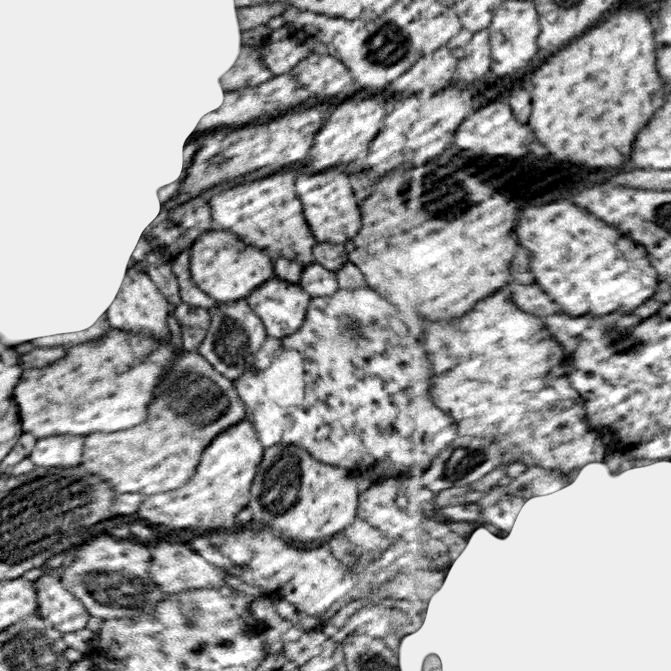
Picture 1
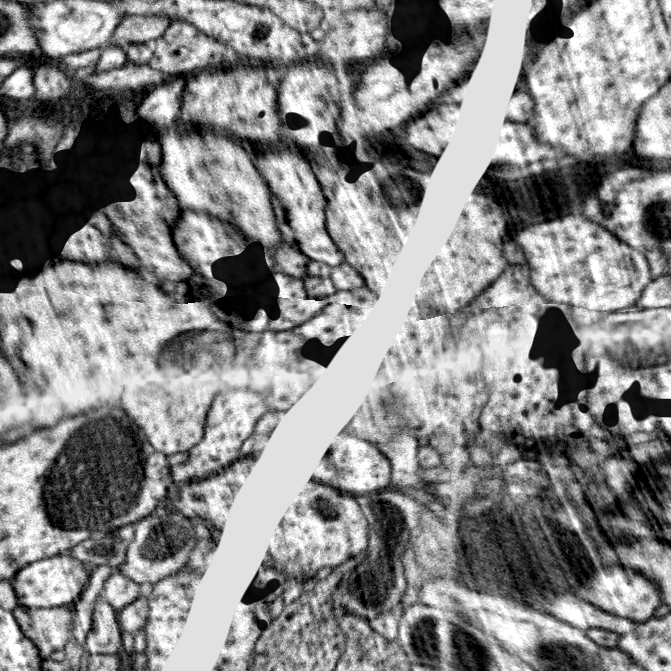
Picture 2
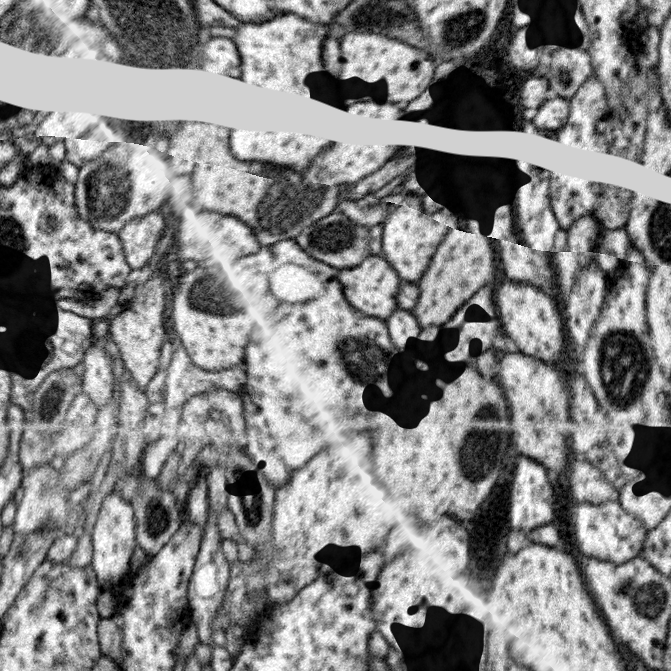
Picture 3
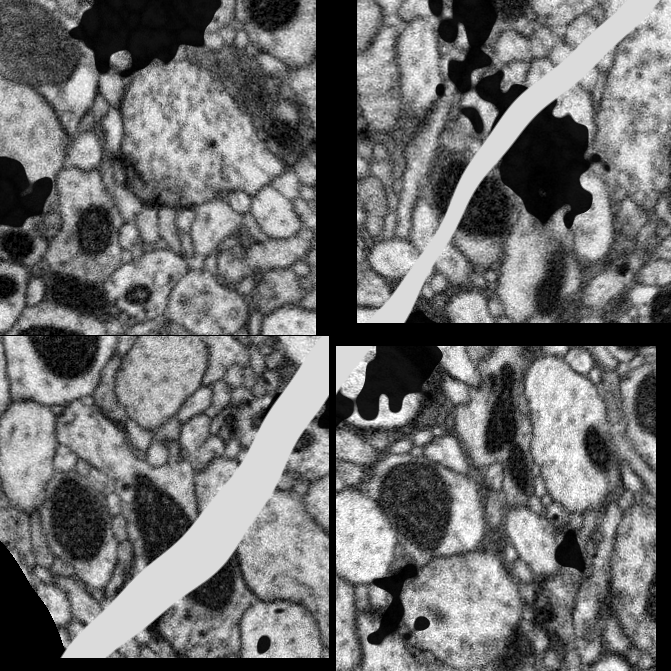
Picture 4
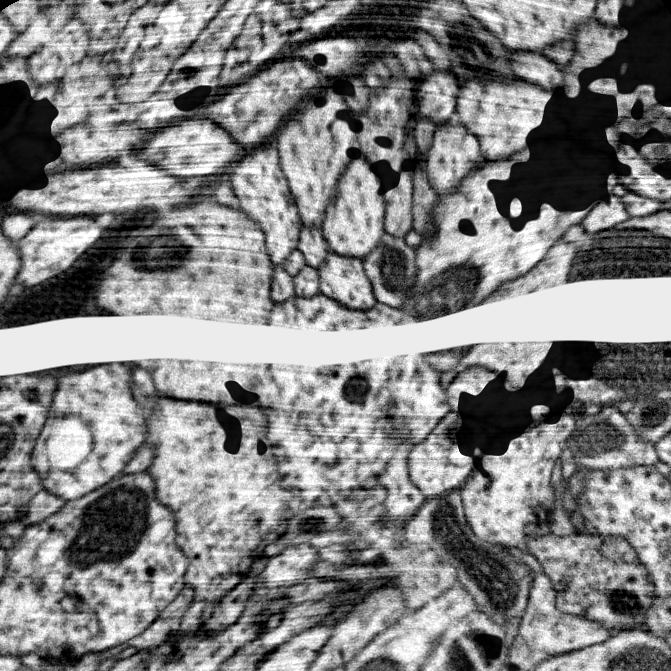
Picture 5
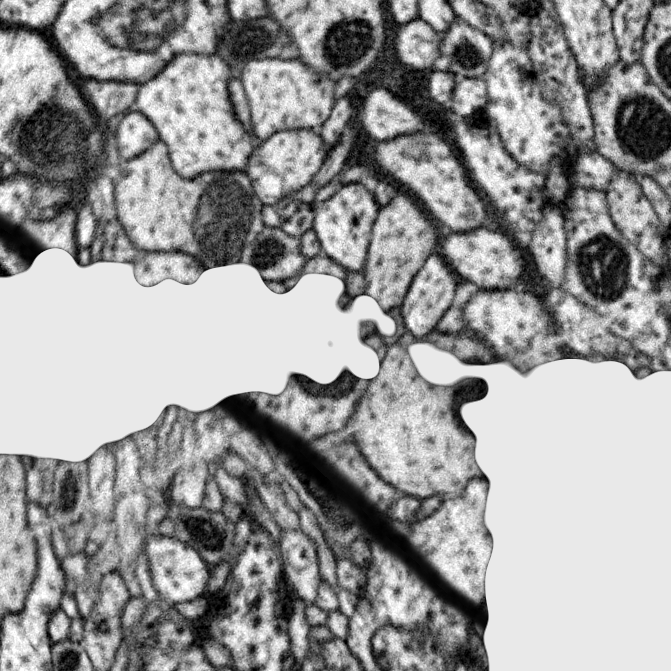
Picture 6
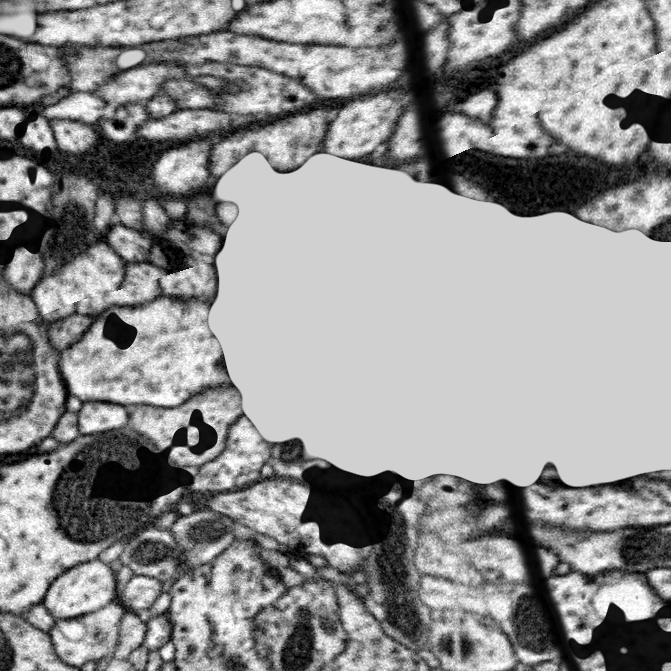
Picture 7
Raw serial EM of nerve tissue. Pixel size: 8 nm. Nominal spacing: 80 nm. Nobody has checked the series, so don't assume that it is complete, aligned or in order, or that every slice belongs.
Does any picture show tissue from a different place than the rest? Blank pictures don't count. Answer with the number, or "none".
4

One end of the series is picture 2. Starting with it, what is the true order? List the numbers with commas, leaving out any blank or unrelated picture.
2, 5, 7, 1, 3, 6

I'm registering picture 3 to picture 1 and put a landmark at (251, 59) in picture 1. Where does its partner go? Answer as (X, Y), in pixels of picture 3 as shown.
(577, 200)

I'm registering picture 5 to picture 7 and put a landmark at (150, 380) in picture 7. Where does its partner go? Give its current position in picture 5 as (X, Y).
(543, 225)

